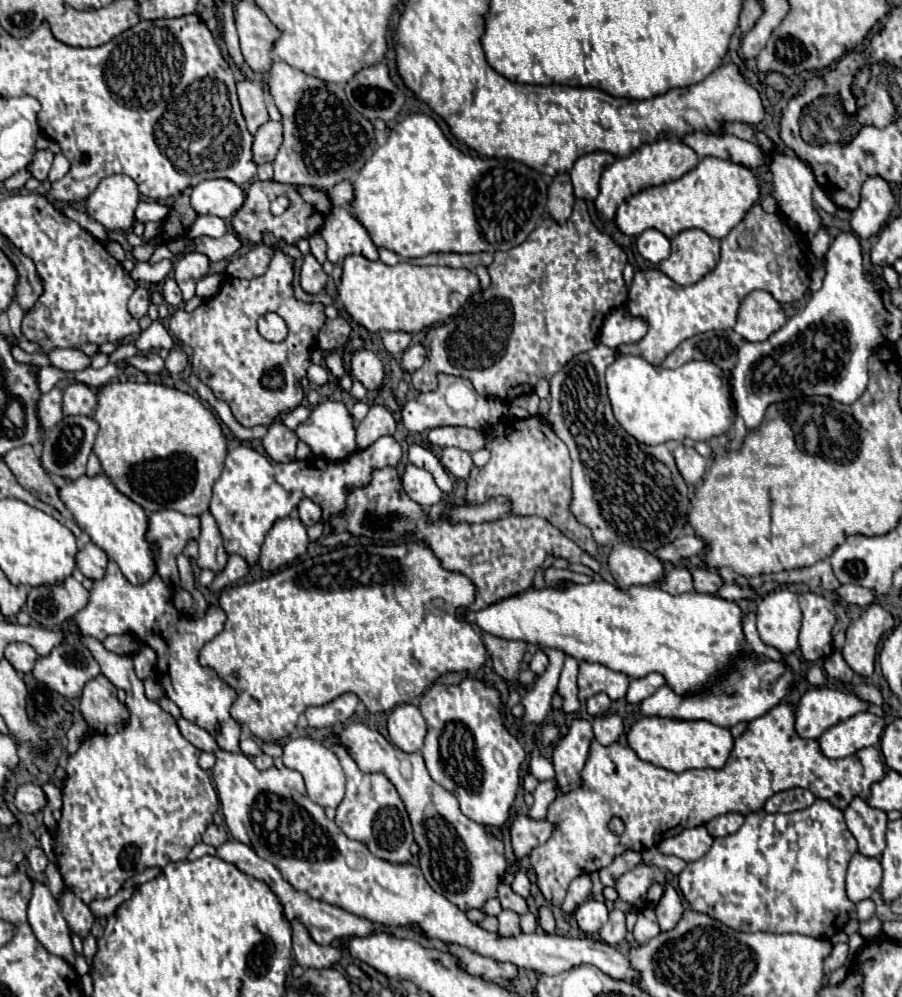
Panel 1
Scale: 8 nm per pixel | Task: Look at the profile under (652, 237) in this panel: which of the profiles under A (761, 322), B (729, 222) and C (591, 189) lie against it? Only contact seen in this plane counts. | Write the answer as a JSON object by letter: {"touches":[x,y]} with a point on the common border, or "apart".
{"A":"apart","B":{"touches":[654,228]},"C":"apart"}

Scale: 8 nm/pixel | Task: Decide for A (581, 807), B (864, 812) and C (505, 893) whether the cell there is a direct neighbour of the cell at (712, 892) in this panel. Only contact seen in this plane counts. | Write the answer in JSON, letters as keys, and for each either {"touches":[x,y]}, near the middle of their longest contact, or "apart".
{"A":{"touches":[830,802]},"B":{"touches":[850,830]},"C":"apart"}

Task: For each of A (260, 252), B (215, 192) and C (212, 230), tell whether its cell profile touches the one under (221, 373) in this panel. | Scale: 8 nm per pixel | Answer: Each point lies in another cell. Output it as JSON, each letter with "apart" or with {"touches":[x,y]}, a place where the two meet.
{"A":{"touches":[251,278]},"B":"apart","C":"apart"}

